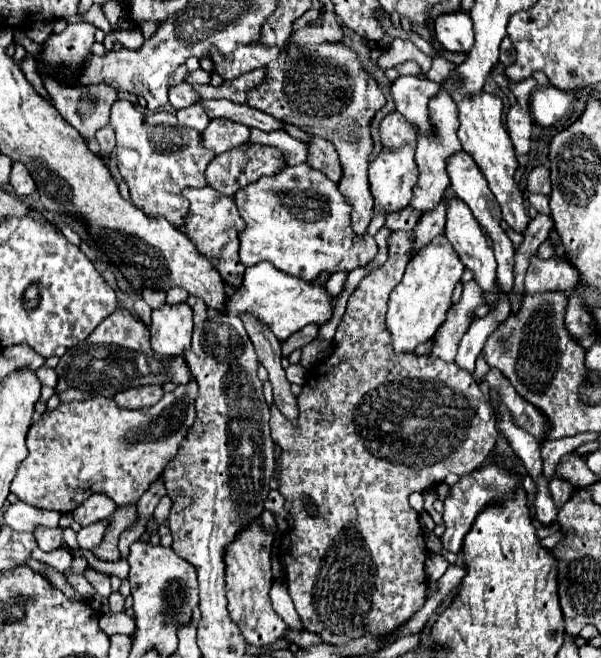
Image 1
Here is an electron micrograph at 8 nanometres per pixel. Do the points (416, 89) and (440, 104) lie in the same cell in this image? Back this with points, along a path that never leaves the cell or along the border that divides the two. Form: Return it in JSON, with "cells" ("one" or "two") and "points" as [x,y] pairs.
{"cells":"two","points":[[416,131],[425,133],[425,135],[431,134],[427,105],[430,102],[430,98],[434,97],[441,88]]}

